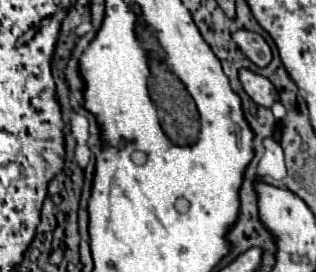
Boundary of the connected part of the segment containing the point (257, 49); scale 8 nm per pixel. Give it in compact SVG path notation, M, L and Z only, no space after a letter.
M239 29L237 33L233 33L233 41L239 45L239 49L257 65L257 67L267 67L273 59L271 47L267 45L267 41L253 31L245 31Z

